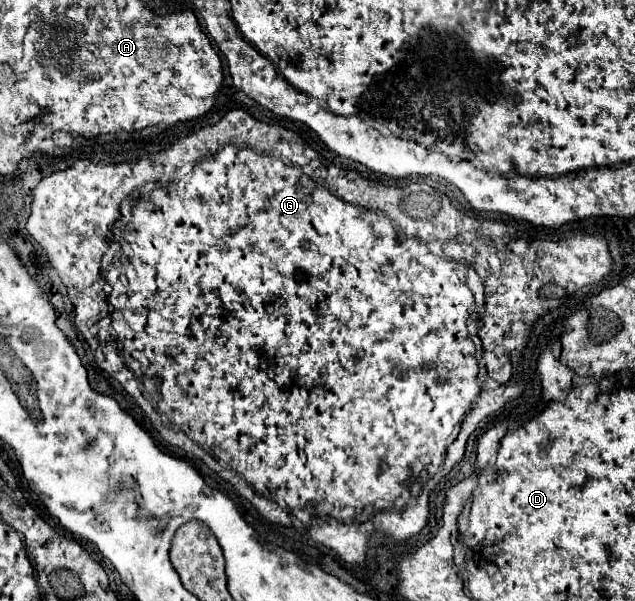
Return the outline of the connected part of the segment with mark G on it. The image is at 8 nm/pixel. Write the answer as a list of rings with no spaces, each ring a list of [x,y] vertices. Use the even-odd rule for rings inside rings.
[[[233,109],[233,110],[229,110],[229,111],[228,111],[228,112],[227,112],[227,113],[226,113],[226,114],[225,114],[225,116],[224,116],[224,117],[223,117],[223,118],[222,118],[222,119],[221,119],[221,120],[220,120],[220,121],[218,121],[218,122],[217,122],[217,123],[216,123],[216,124],[214,124],[214,125],[212,125],[212,126],[210,126],[210,129],[211,129],[211,130],[208,130],[208,131],[207,131],[207,135],[209,135],[209,137],[208,137],[208,136],[207,136],[207,138],[209,138],[209,140],[211,140],[211,142],[210,142],[210,143],[192,143],[192,134],[190,134],[190,135],[186,135],[186,136],[182,136],[182,137],[180,137],[180,138],[178,138],[178,139],[177,139],[177,140],[176,140],[176,141],[175,141],[175,142],[174,142],[174,143],[173,143],[173,144],[171,144],[171,145],[169,145],[169,147],[168,147],[168,148],[167,148],[167,147],[165,147],[165,149],[164,149],[164,150],[162,150],[162,151],[160,151],[160,152],[158,152],[158,153],[156,153],[156,154],[153,154],[153,155],[149,155],[149,156],[145,156],[145,157],[142,157],[142,158],[140,158],[140,159],[139,159],[139,160],[137,160],[137,161],[133,161],[133,163],[131,163],[131,161],[125,161],[125,163],[117,163],[117,165],[115,165],[115,163],[109,163],[109,165],[105,165],[105,163],[95,163],[95,161],[91,161],[91,159],[79,159],[79,161],[75,161],[75,165],[73,165],[73,167],[69,167],[69,169],[63,169],[63,171],[57,171],[57,173],[51,173],[51,175],[47,175],[47,177],[43,177],[43,179],[41,179],[41,181],[39,181],[39,183],[37,183],[37,187],[35,187],[35,189],[33,189],[33,203],[31,203],[31,215],[29,215],[29,219],[27,219],[27,231],[29,231],[29,233],[31,233],[31,235],[33,235],[33,237],[35,237],[35,241],[37,241],[37,243],[39,243],[39,245],[41,245],[41,247],[43,247],[43,249],[45,249],[45,251],[49,251],[49,261],[51,261],[51,265],[53,265],[53,269],[55,269],[55,271],[57,271],[57,273],[59,273],[59,277],[61,277],[61,281],[63,281],[63,283],[65,283],[65,285],[67,285],[67,291],[69,291],[69,297],[71,297],[71,301],[73,301],[73,305],[75,305],[75,327],[77,327],[77,329],[79,329],[79,331],[81,331],[81,333],[83,333],[83,337],[85,337],[85,339],[87,339],[87,341],[89,341],[89,343],[91,343],[91,347],[93,347],[93,351],[95,351],[95,349],[97,349],[97,347],[99,347],[99,345],[97,345],[97,341],[99,341],[99,339],[97,339],[97,337],[95,337],[95,335],[91,335],[91,327],[93,327],[93,325],[95,325],[95,323],[97,323],[97,321],[99,321],[99,319],[103,319],[103,317],[107,317],[107,315],[109,315],[109,305],[111,305],[111,327],[113,327],[113,331],[115,331],[115,335],[117,335],[117,339],[119,339],[119,343],[121,343],[121,355],[123,355],[123,359],[125,359],[125,363],[123,363],[123,359],[121,359],[121,357],[119,357],[119,351],[117,351],[117,349],[115,349],[115,347],[113,347],[113,343],[111,343],[111,347],[105,347],[105,349],[103,349],[103,361],[97,361],[97,363],[103,363],[103,365],[101,365],[101,367],[103,367],[103,369],[105,369],[105,371],[107,371],[107,373],[109,373],[109,375],[111,375],[111,377],[113,377],[113,379],[117,379],[117,381],[119,381],[119,383],[121,383],[121,385],[123,385],[123,387],[125,387],[125,389],[127,389],[127,391],[135,391],[135,389],[139,389],[139,381],[141,381],[141,379],[143,379],[143,387],[145,387],[145,391],[147,391],[147,393],[149,393],[149,395],[151,395],[151,399],[153,399],[153,401],[154,401],[154,403],[155,403],[155,406],[156,406],[156,407],[157,407],[157,409],[158,409],[158,410],[159,410],[159,412],[160,412],[160,413],[161,413],[161,414],[163,414],[163,415],[167,415],[167,419],[169,419],[169,421],[171,421],[171,425],[173,425],[173,427],[177,427],[177,429],[179,429],[179,431],[183,431],[183,433],[179,433],[179,431],[173,431],[173,429],[169,429],[169,427],[165,427],[165,425],[161,425],[161,429],[157,429],[157,431],[159,431],[159,433],[161,433],[161,435],[163,435],[163,437],[165,437],[165,441],[169,441],[169,443],[171,443],[171,445],[175,445],[175,447],[179,447],[179,449],[183,449],[183,451],[187,451],[187,453],[193,453],[193,455],[197,455],[197,445],[200,445],[200,447],[201,447],[201,448],[202,448],[202,449],[204,449],[204,450],[205,450],[205,451],[206,451],[206,452],[207,452],[207,453],[208,453],[208,455],[197,455],[197,457],[199,457],[199,459],[201,459],[201,461],[205,461],[205,463],[206,463],[206,464],[207,464],[207,466],[208,466],[208,467],[209,467],[209,468],[210,468],[210,469],[213,469],[213,471],[215,471],[215,473],[217,473],[217,475],[221,475],[221,477],[223,477],[223,479],[225,479],[225,481],[229,481],[229,483],[231,483],[231,485],[233,485],[233,487],[235,487],[235,489],[237,489],[237,491],[239,491],[239,495],[243,495],[243,497],[245,497],[245,499],[249,499],[249,501],[251,501],[251,503],[253,503],[253,505],[255,505],[255,507],[257,507],[257,511],[259,511],[259,513],[261,513],[261,515],[263,515],[263,517],[265,517],[265,519],[267,519],[267,521],[273,521],[273,523],[277,523],[277,525],[285,525],[285,527],[293,527],[293,529],[299,529],[299,531],[301,531],[301,529],[311,529],[311,535],[313,535],[313,533],[315,533],[315,535],[313,535],[313,539],[315,539],[315,541],[317,541],[317,543],[321,543],[321,545],[325,545],[325,547],[329,547],[329,549],[331,549],[331,551],[335,551],[335,553],[337,553],[337,555],[339,555],[339,557],[341,557],[341,559],[343,559],[343,561],[345,561],[345,563],[353,563],[353,565],[363,565],[363,563],[365,563],[365,557],[367,557],[367,541],[369,541],[369,535],[371,535],[371,533],[375,533],[375,527],[373,527],[373,523],[361,523],[361,525],[359,525],[359,523],[355,523],[355,521],[345,521],[345,520],[346,520],[346,519],[347,519],[347,518],[346,518],[346,517],[353,517],[353,515],[355,515],[355,513],[357,513],[357,511],[358,511],[358,512],[360,512],[360,511],[365,511],[365,513],[375,513],[375,511],[391,511],[391,509],[403,509],[403,507],[405,507],[405,505],[407,505],[407,503],[409,503],[409,501],[411,501],[411,499],[413,499],[413,497],[417,497],[417,495],[419,495],[419,491],[421,491],[421,487],[423,487],[423,485],[425,485],[425,483],[427,483],[427,481],[429,481],[429,479],[431,479],[431,477],[433,477],[433,475],[435,475],[435,473],[437,473],[437,471],[438,471],[438,473],[437,473],[437,474],[436,474],[436,476],[437,476],[437,477],[438,477],[438,483],[439,483],[439,481],[440,481],[440,480],[441,480],[441,479],[442,479],[442,478],[443,478],[443,477],[445,477],[445,476],[446,476],[446,475],[447,475],[447,474],[448,474],[448,473],[449,473],[449,472],[450,472],[450,471],[451,471],[451,470],[452,470],[452,468],[453,468],[453,467],[454,467],[454,465],[455,465],[455,464],[456,464],[456,463],[458,463],[458,462],[459,462],[459,461],[461,461],[461,460],[462,460],[462,459],[463,459],[463,456],[464,456],[464,453],[465,453],[465,449],[466,449],[466,444],[467,444],[467,441],[468,441],[468,439],[469,439],[469,437],[470,437],[470,435],[471,435],[471,434],[472,434],[472,433],[473,433],[473,431],[474,431],[474,430],[475,430],[475,429],[476,429],[476,428],[477,428],[477,426],[478,426],[478,424],[479,424],[479,423],[480,423],[480,421],[482,421],[482,420],[483,420],[483,419],[484,419],[484,418],[486,418],[486,417],[487,417],[487,416],[488,416],[488,415],[490,415],[490,414],[492,414],[492,413],[493,413],[493,411],[494,411],[494,409],[488,409],[488,408],[487,408],[487,407],[485,407],[485,380],[482,380],[482,381],[484,381],[484,382],[481,382],[481,380],[479,380],[479,363],[477,363],[477,359],[475,359],[475,343],[473,343],[473,341],[471,341],[471,337],[469,337],[469,327],[467,327],[467,319],[469,319],[469,317],[471,317],[471,315],[473,315],[473,313],[482,313],[482,315],[479,315],[479,318],[478,318],[478,316],[477,316],[477,317],[476,317],[476,324],[477,324],[477,321],[478,321],[478,325],[477,325],[477,326],[478,326],[478,330],[479,330],[479,337],[481,337],[481,341],[483,341],[483,361],[485,361],[485,366],[484,366],[484,371],[485,371],[485,367],[487,367],[487,375],[488,375],[488,377],[490,377],[490,378],[492,378],[492,379],[494,379],[494,380],[495,380],[495,381],[496,381],[496,382],[497,382],[497,383],[500,383],[500,384],[506,384],[506,383],[507,383],[507,382],[509,382],[509,380],[511,380],[511,379],[512,379],[512,378],[513,378],[513,379],[516,379],[516,383],[511,383],[511,385],[507,385],[507,393],[505,393],[505,399],[499,399],[499,401],[503,401],[503,403],[507,403],[507,401],[511,401],[511,399],[517,399],[517,397],[519,397],[519,395],[521,395],[521,393],[523,393],[523,383],[522,383],[522,377],[521,377],[521,375],[523,375],[523,374],[522,374],[522,373],[523,373],[523,372],[522,372],[522,371],[521,371],[521,369],[515,369],[515,359],[521,359],[521,355],[523,355],[523,349],[524,349],[524,348],[525,348],[525,346],[526,346],[526,343],[527,343],[527,340],[528,340],[528,339],[529,339],[529,333],[531,333],[531,327],[533,327],[533,323],[535,323],[535,321],[537,321],[537,319],[539,319],[539,317],[543,317],[543,315],[545,315],[545,313],[547,313],[547,311],[551,311],[551,309],[555,309],[555,307],[557,307],[557,305],[559,305],[559,301],[561,301],[561,299],[563,299],[563,297],[567,297],[567,291],[571,291],[571,293],[575,293],[575,291],[577,291],[577,289],[581,289],[581,287],[585,287],[585,285],[591,285],[591,283],[597,283],[597,281],[601,281],[601,279],[603,279],[603,277],[605,277],[605,275],[607,275],[607,273],[609,273],[609,271],[611,271],[611,267],[613,267],[613,259],[611,259],[611,255],[609,255],[609,249],[607,249],[607,241],[605,241],[605,237],[601,237],[601,235],[577,235],[577,237],[569,237],[569,239],[563,239],[563,241],[547,241],[547,239],[533,239],[533,240],[531,240],[531,241],[530,241],[530,240],[527,240],[527,239],[525,239],[525,238],[515,238],[515,237],[514,237],[514,236],[513,236],[513,235],[512,235],[512,233],[514,233],[514,234],[515,234],[515,229],[514,229],[514,227],[513,227],[513,226],[512,226],[512,225],[510,225],[510,224],[508,224],[508,223],[503,223],[503,222],[498,222],[498,221],[489,221],[489,223],[495,223],[495,227],[493,227],[493,231],[495,231],[495,233],[493,233],[493,235],[491,235],[491,239],[493,239],[493,241],[489,241],[489,239],[487,239],[487,237],[483,237],[483,235],[481,235],[481,233],[473,233],[473,231],[481,231],[481,223],[479,223],[479,221],[477,221],[477,219],[471,219],[471,217],[467,217],[467,215],[465,215],[465,213],[461,213],[461,211],[457,211],[457,209],[455,209],[455,207],[453,207],[453,203],[451,203],[451,201],[449,201],[449,199],[447,199],[447,195],[443,195],[443,193],[439,193],[439,191],[436,191],[436,190],[435,190],[435,189],[433,189],[433,188],[432,188],[432,187],[430,187],[430,186],[428,186],[428,185],[427,185],[427,184],[425,184],[425,183],[412,183],[412,184],[410,184],[410,185],[407,185],[407,187],[387,187],[387,185],[383,185],[383,183],[379,183],[379,181],[371,181],[371,179],[369,179],[369,178],[365,178],[365,177],[361,177],[361,175],[360,175],[360,173],[358,173],[358,172],[356,172],[356,171],[353,171],[353,170],[344,170],[344,169],[343,169],[343,168],[341,168],[341,167],[339,167],[339,166],[337,166],[337,165],[334,165],[334,164],[333,164],[333,163],[330,163],[330,164],[328,164],[328,165],[325,165],[325,166],[324,166],[324,163],[323,163],[323,162],[322,162],[322,160],[321,160],[321,162],[320,162],[320,161],[319,161],[319,160],[318,160],[318,159],[317,159],[317,160],[316,160],[316,161],[314,161],[314,162],[313,162],[313,161],[312,161],[312,162],[311,162],[311,164],[309,164],[309,165],[305,165],[305,166],[302,166],[302,167],[300,167],[300,166],[295,166],[295,165],[287,165],[287,163],[283,163],[283,161],[281,161],[281,159],[289,159],[289,161],[293,161],[293,159],[291,159],[291,157],[293,157],[293,153],[291,153],[291,149],[289,149],[289,145],[287,145],[287,137],[285,137],[285,139],[283,139],[283,137],[279,137],[279,139],[275,139],[275,145],[270,145],[270,139],[273,139],[273,138],[274,138],[274,137],[277,137],[277,138],[278,138],[278,131],[280,131],[280,129],[281,129],[281,128],[280,128],[280,126],[278,126],[278,125],[271,125],[271,124],[266,124],[266,123],[264,123],[264,122],[262,122],[262,121],[259,121],[259,120],[257,120],[257,119],[255,119],[255,118],[253,118],[253,117],[252,117],[252,116],[250,116],[250,115],[249,115],[249,114],[248,114],[248,113],[247,113],[247,111],[245,111],[245,110],[243,110],[243,109]],[[208,152],[210,152],[210,154],[213,154],[213,155],[211,155],[211,157],[208,157],[208,156],[206,156],[206,157],[204,157],[204,156],[205,156],[205,155],[206,155],[206,154],[207,154],[207,153],[208,153]],[[165,173],[175,173],[175,176],[174,176],[174,177],[173,177],[173,178],[172,178],[172,179],[171,179],[171,180],[170,180],[170,181],[169,181],[169,182],[168,182],[168,183],[167,183],[167,184],[158,184],[158,183],[157,183],[157,181],[159,181],[159,183],[165,183],[165,181],[167,181],[167,177],[165,177]],[[135,189],[140,189],[140,190],[139,190],[139,191],[137,191],[137,192],[135,192],[135,193],[136,193],[136,195],[137,195],[137,199],[135,199],[135,201],[133,201],[133,205],[131,205],[131,219],[129,219],[129,223],[125,223],[125,225],[123,225],[123,227],[121,227],[121,239],[119,239],[119,245],[121,245],[121,253],[119,253],[119,263],[121,263],[121,265],[119,265],[119,267],[111,267],[111,269],[109,269],[109,271],[105,271],[105,273],[103,273],[103,275],[105,275],[105,281],[107,281],[107,283],[109,283],[109,285],[111,285],[111,287],[113,287],[113,289],[111,289],[111,293],[109,293],[109,297],[105,297],[105,293],[103,293],[103,277],[101,277],[101,271],[99,271],[99,269],[101,269],[101,257],[103,257],[103,255],[105,255],[105,251],[107,251],[107,247],[109,247],[109,239],[107,239],[107,235],[105,235],[105,233],[107,233],[107,229],[105,229],[105,227],[103,227],[103,225],[101,225],[101,221],[117,221],[117,219],[119,219],[119,217],[121,217],[121,213],[119,213],[119,203],[121,203],[121,199],[123,199],[123,197],[125,197],[125,195],[129,195],[129,193],[131,193],[131,191],[135,191]],[[498,238],[506,238],[506,239],[507,239],[507,238],[508,238],[508,239],[509,239],[509,243],[507,243],[507,245],[505,245],[505,249],[503,249],[503,251],[501,251],[501,250],[498,250],[498,249],[497,249],[497,248],[496,248],[496,247],[495,247],[495,243],[494,243],[494,239],[498,239]],[[465,239],[467,239],[467,247],[469,247],[469,255],[467,255],[467,257],[465,257],[465,259],[451,259],[451,257],[461,257],[461,245],[465,245]],[[465,413],[467,413],[467,414],[466,414],[466,415],[467,415],[467,417],[466,417],[466,416],[465,416],[465,419],[464,419],[464,421],[463,421],[463,422],[462,422],[462,424],[461,424],[461,430],[460,430],[460,433],[459,433],[459,434],[458,434],[458,436],[457,436],[457,438],[456,438],[456,440],[455,440],[455,441],[454,441],[454,442],[453,442],[453,443],[452,443],[452,444],[451,444],[451,445],[450,445],[450,446],[449,446],[449,447],[447,447],[447,439],[449,439],[449,435],[451,435],[451,433],[453,433],[453,427],[455,427],[455,425],[457,425],[457,423],[461,423],[461,419],[463,419],[463,415],[465,415]],[[275,501],[283,501],[283,503],[285,503],[285,505],[287,505],[287,507],[289,507],[289,509],[303,509],[303,511],[307,511],[307,513],[309,513],[309,515],[313,515],[313,517],[323,517],[323,518],[324,518],[324,517],[325,517],[325,516],[329,516],[329,519],[327,519],[327,523],[325,523],[325,521],[323,521],[323,519],[315,519],[315,521],[317,521],[317,523],[311,523],[311,525],[303,525],[303,523],[301,523],[301,521],[299,521],[299,519],[295,519],[295,517],[293,517],[293,515],[291,515],[291,511],[289,511],[289,509],[283,509],[283,507],[279,507],[279,505],[277,505],[277,503],[275,503]]]

